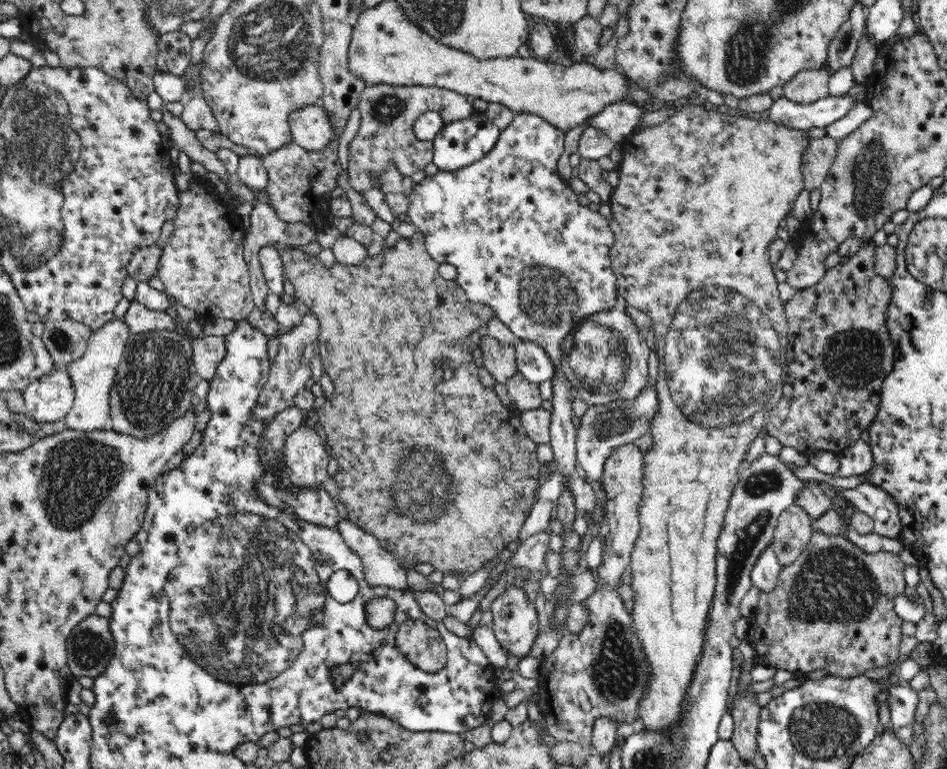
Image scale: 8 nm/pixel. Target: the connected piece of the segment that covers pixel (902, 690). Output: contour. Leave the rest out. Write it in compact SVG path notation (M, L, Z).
M901 683L891 690L889 696L889 709L890 709L890 733L897 735L900 728L904 726L911 726L916 722L915 714L918 708L919 694L914 691L910 686Z

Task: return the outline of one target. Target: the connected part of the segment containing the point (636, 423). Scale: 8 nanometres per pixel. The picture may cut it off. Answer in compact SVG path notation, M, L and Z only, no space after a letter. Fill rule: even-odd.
M646 386L635 398L617 399L609 404L591 405L580 419L577 429L577 462L586 470L592 481L602 477L605 459L611 454L614 446L634 443L651 429L652 419L659 407L658 395L652 386Z

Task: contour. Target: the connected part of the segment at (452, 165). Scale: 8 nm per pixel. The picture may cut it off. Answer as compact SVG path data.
M480 112L452 123L446 123L431 141L433 163L440 172L454 172L484 158L494 148L501 130Z

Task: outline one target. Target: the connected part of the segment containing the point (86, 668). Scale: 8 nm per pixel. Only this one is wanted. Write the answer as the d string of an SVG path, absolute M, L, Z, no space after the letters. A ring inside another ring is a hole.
M92 615L67 636L67 659L74 678L100 676L114 656L115 640L109 618Z

